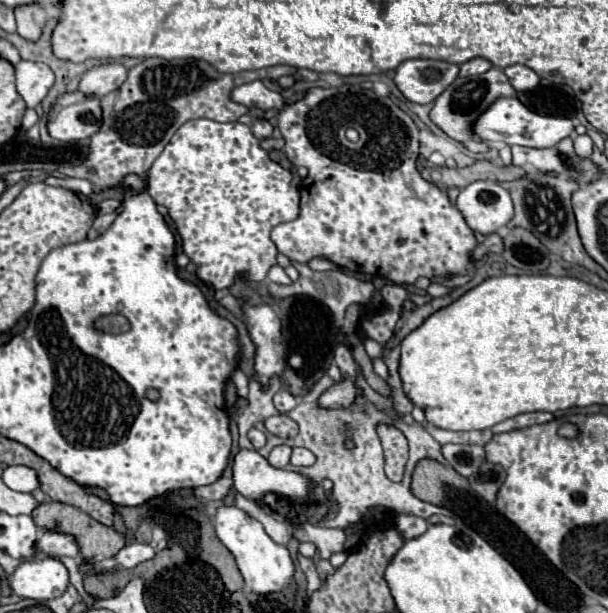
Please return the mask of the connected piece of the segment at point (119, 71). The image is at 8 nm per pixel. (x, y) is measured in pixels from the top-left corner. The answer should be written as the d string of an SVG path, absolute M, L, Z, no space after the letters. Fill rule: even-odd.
M107 63L89 69L81 81L79 81L79 91L91 97L103 97L111 91L117 91L119 85L127 79L127 69L119 63Z

